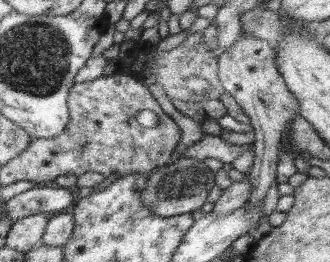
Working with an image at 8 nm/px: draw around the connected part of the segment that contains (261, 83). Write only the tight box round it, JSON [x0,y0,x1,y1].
[218,35,300,207]

